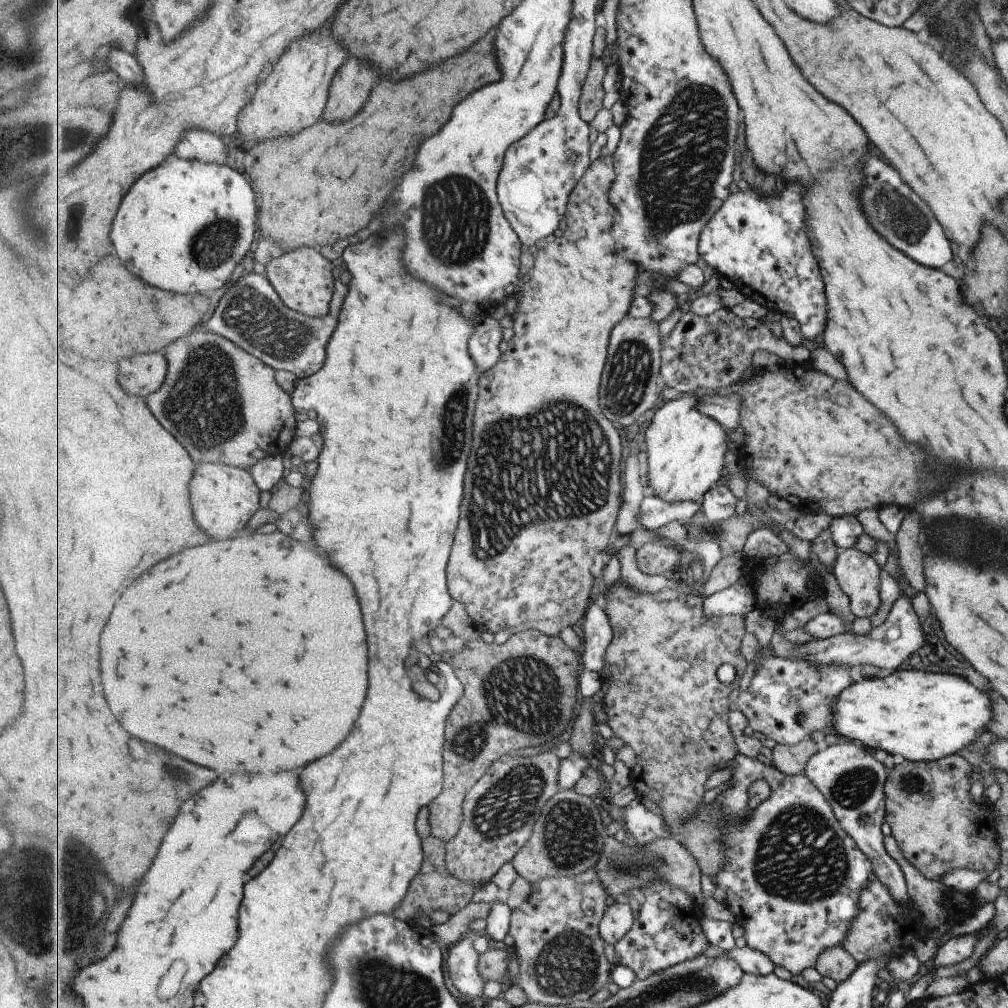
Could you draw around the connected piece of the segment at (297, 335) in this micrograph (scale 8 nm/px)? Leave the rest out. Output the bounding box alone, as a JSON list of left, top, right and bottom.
[205,268,349,380]

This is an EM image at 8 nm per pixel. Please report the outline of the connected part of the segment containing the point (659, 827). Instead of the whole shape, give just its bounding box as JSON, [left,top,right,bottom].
[625,798,674,846]

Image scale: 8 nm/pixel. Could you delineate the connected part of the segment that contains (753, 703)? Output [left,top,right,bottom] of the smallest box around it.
[734,655,853,745]

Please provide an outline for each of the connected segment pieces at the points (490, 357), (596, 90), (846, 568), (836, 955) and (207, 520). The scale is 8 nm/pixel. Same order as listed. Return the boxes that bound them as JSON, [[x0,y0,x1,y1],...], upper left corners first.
[[470,317,503,373],[579,58,605,122],[832,547,879,617],[815,946,857,983],[191,462,261,538]]

